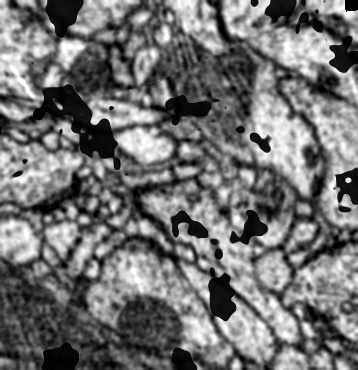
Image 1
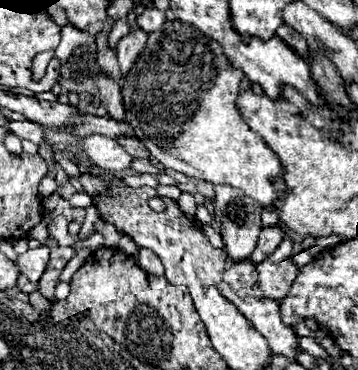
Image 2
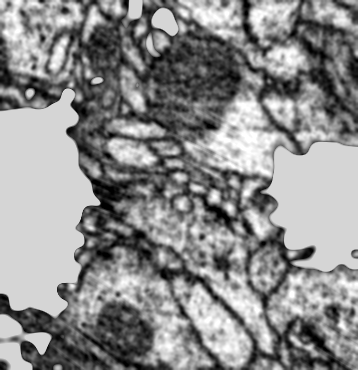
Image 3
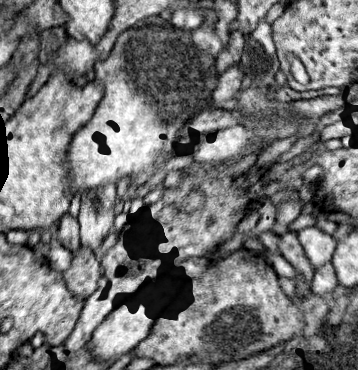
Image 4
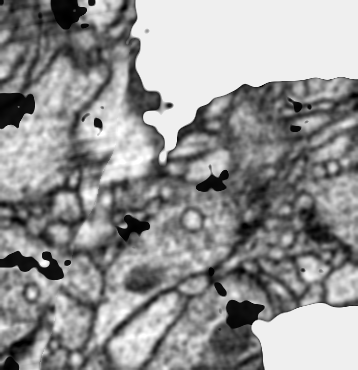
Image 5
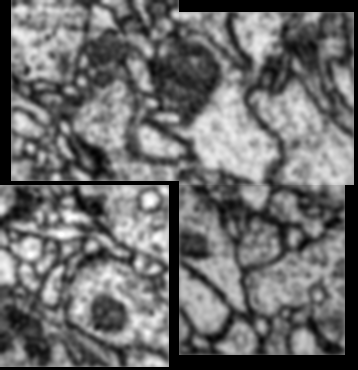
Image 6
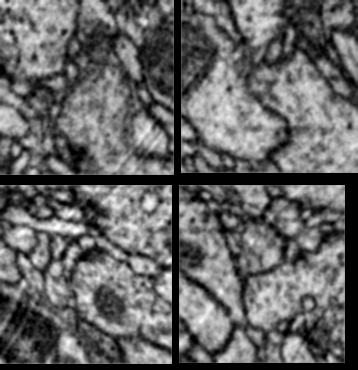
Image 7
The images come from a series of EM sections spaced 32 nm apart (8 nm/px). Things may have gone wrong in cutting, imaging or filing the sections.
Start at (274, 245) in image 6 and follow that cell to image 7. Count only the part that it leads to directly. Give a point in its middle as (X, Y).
(262, 248)

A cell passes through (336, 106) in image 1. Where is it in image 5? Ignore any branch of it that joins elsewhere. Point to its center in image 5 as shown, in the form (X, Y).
(26, 152)

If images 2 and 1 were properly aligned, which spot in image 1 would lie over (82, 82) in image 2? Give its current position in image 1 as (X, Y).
(90, 89)

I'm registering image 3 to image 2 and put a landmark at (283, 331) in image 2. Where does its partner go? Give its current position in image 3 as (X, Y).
(270, 333)

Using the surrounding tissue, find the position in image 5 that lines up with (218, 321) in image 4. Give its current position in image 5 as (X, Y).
(215, 335)

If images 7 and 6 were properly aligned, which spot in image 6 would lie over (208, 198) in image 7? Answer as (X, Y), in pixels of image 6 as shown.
(212, 188)

